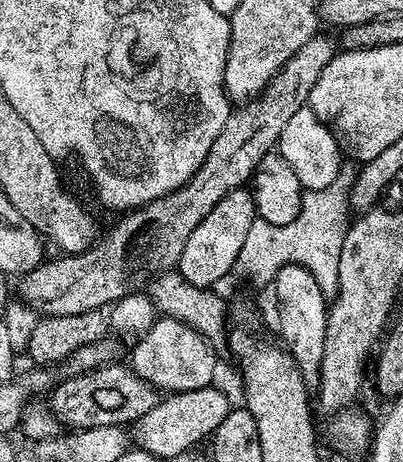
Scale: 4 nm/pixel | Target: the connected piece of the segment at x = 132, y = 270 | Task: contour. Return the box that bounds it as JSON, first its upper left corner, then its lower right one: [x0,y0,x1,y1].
[19,32,337,318]

